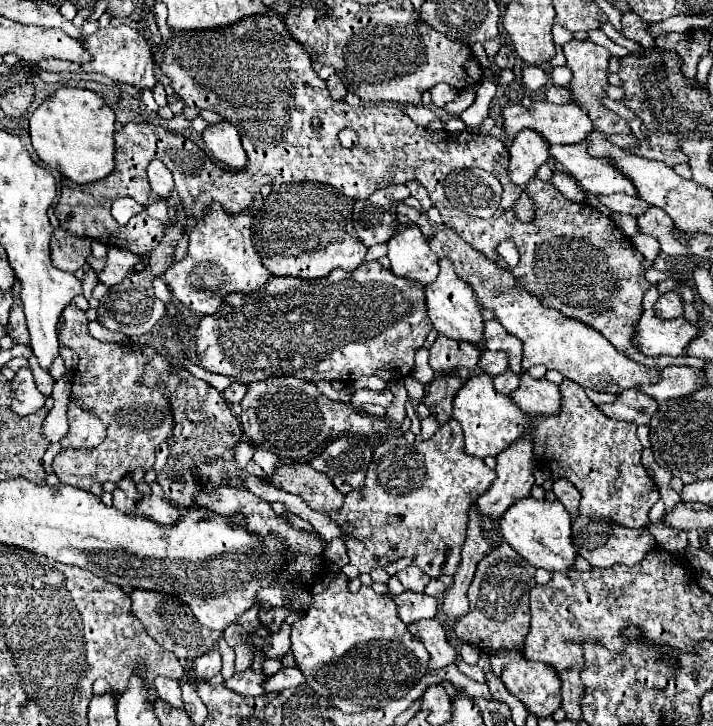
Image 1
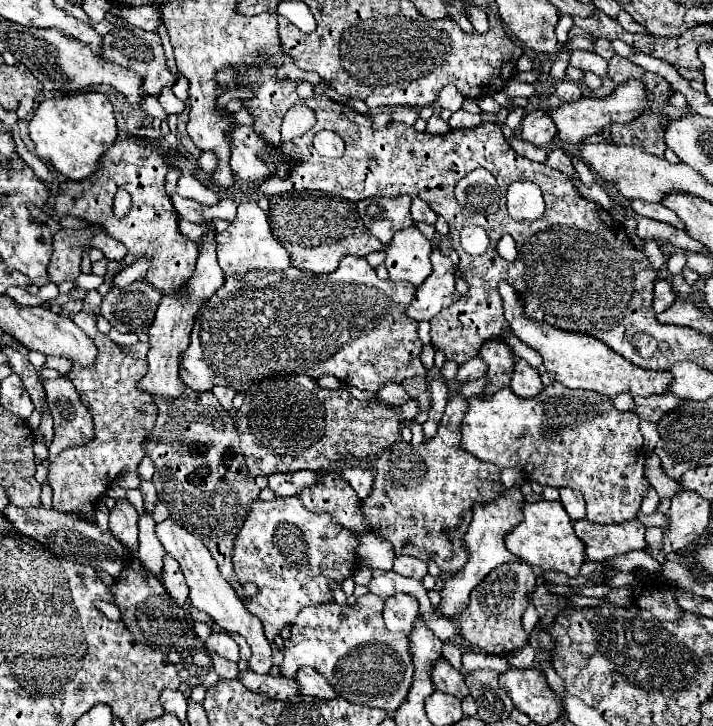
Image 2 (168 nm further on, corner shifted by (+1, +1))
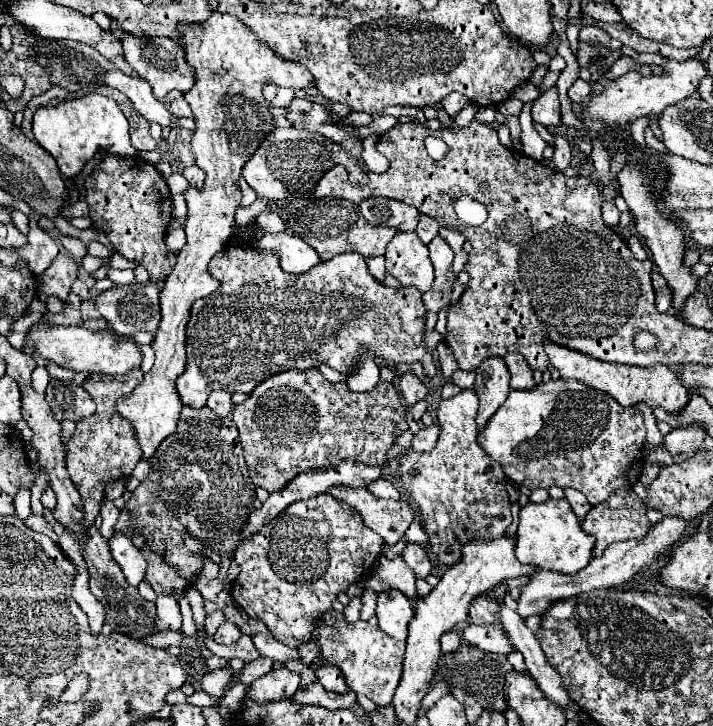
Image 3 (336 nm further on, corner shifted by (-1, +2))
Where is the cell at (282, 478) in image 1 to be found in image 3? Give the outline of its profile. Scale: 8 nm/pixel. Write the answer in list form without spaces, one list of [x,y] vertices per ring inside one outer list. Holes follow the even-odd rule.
[[[333,486],[327,494],[353,506],[363,518],[363,524],[377,532],[385,544],[397,544],[413,522],[413,512],[405,500],[381,500],[365,488],[355,490],[351,486]]]

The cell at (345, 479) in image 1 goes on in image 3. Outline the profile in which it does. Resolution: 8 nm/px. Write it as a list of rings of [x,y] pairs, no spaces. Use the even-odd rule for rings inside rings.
[[[379,480],[379,482],[371,482],[371,486],[367,486],[367,492],[373,494],[375,498],[399,498],[399,492],[385,480]]]

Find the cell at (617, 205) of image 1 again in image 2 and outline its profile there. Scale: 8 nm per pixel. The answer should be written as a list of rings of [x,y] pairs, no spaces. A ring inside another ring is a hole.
[[[631,201],[631,209],[635,213],[639,213],[641,217],[647,217],[647,219],[655,219],[655,221],[661,221],[661,223],[667,223],[675,229],[681,229],[681,231],[687,231],[685,229],[685,223],[677,219],[677,215],[673,211],[669,211],[665,205],[661,203],[645,203],[645,201]]]

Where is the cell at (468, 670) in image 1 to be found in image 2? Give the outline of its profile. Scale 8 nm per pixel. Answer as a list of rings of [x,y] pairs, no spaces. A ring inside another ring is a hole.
[[[443,643],[443,657],[449,659],[449,663],[459,669],[461,667],[461,649],[453,643]]]

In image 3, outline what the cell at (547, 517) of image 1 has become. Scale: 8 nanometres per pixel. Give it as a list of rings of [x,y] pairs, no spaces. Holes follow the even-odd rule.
[[[549,498],[541,504],[529,502],[519,512],[515,556],[521,564],[533,564],[541,570],[555,570],[561,574],[577,574],[593,558],[591,556],[593,544],[595,538],[581,530],[581,524],[565,498],[563,500]]]

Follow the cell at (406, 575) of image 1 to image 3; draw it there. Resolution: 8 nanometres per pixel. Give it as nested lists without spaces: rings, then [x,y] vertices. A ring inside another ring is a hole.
[[[407,544],[407,548],[403,550],[403,560],[407,562],[407,566],[415,572],[417,578],[425,578],[429,572],[431,572],[431,562],[429,562],[429,556],[427,552],[417,546],[417,544]]]

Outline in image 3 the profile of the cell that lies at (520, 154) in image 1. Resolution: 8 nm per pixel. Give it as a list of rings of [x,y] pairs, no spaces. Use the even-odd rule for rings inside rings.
[[[557,88],[545,90],[533,104],[533,122],[543,124],[545,128],[549,126],[559,126],[561,124],[561,104],[557,96]]]

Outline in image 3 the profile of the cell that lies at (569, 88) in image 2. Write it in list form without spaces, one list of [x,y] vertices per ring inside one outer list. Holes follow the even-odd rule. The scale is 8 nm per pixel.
[[[575,80],[575,82],[571,84],[571,88],[569,88],[569,98],[571,98],[573,102],[577,102],[577,104],[585,104],[585,102],[591,98],[591,92],[593,92],[593,88],[591,88],[589,82]]]

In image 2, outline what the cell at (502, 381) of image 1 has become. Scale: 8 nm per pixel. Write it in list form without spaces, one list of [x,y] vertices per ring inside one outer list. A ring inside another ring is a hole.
[[[485,376],[481,377],[477,381],[468,382],[461,386],[460,393],[463,397],[471,397],[483,392],[485,385],[487,384],[487,379]]]

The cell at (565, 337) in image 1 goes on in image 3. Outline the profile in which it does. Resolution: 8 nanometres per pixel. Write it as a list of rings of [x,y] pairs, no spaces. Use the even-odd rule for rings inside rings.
[[[551,340],[545,342],[545,352],[549,356],[551,366],[555,366],[561,372],[561,378],[565,380],[579,380],[591,388],[603,390],[611,394],[621,406],[633,406],[637,402],[645,402],[651,408],[665,408],[669,412],[679,412],[687,400],[689,392],[681,386],[677,374],[667,366],[655,366],[655,368],[639,368],[639,366],[627,366],[627,364],[611,364],[603,360],[595,360],[579,350],[571,350],[565,346],[559,346]]]

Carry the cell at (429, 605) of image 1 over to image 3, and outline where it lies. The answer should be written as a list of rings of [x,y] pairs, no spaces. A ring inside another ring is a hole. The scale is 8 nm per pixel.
[[[385,590],[379,594],[377,600],[377,618],[379,618],[379,628],[397,640],[407,638],[407,624],[413,618],[413,606],[411,600],[399,592],[399,590]]]

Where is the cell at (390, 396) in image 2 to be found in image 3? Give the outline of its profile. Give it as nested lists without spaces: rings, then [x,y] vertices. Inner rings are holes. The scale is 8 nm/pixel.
[[[405,372],[405,374],[399,378],[399,392],[401,392],[401,396],[405,398],[405,402],[407,402],[409,406],[413,406],[415,402],[419,402],[419,400],[423,400],[423,398],[427,396],[425,384],[421,384],[421,382],[417,380],[417,376],[411,374],[411,372]]]

